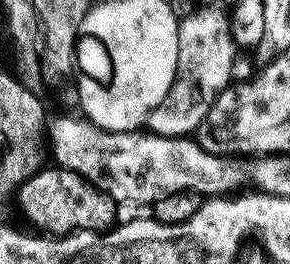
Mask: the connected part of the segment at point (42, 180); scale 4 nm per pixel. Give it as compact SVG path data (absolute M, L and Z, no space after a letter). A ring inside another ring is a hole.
M46 165L17 189L18 207L33 230L50 237L61 237L76 231L111 230L115 226L118 204L111 195L94 187L84 177L57 165ZM50 166L50 167L49 167Z

